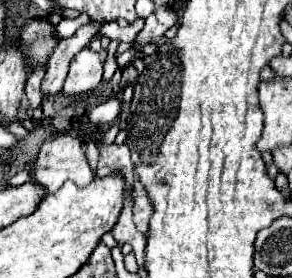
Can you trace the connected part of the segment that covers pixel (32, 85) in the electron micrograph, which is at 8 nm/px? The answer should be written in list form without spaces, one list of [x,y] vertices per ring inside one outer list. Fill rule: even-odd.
[[[37,68],[29,80],[27,80],[27,86],[25,86],[25,96],[27,96],[27,102],[29,102],[29,110],[35,110],[39,104],[41,104],[41,74],[45,74],[45,68]],[[39,78],[39,80],[37,80]]]

